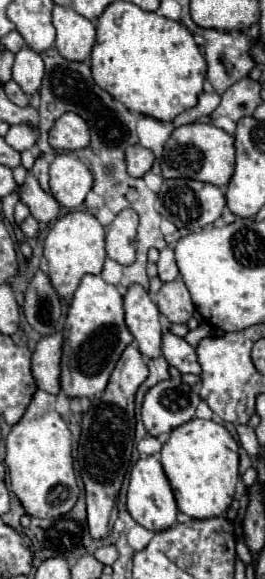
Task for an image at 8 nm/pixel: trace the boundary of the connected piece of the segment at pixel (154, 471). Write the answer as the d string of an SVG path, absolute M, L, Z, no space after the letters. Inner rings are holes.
M155 455L149 457L141 457L131 471L131 481L129 481L129 491L127 491L127 509L131 513L131 517L151 529L151 531L163 531L169 529L171 525L177 523L177 503L171 491L171 485L165 477L165 471L161 467L161 461Z

